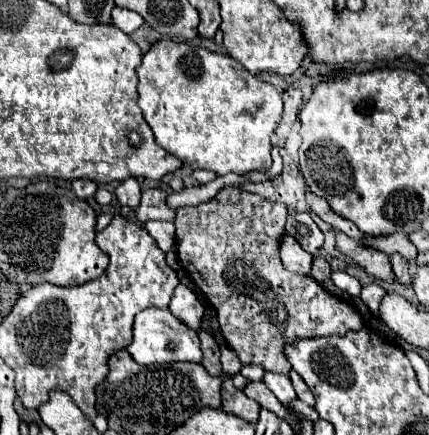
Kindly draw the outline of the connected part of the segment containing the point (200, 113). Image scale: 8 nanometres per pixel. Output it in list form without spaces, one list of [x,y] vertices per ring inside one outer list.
[[[161,39],[157,43],[153,43],[153,47],[143,55],[141,67],[137,67],[137,91],[139,91],[139,107],[143,111],[143,117],[147,121],[147,125],[151,127],[151,131],[157,135],[157,145],[161,145],[165,151],[169,151],[171,155],[175,155],[183,167],[189,169],[207,169],[213,171],[215,175],[225,175],[225,173],[237,173],[237,175],[249,175],[253,171],[267,171],[271,167],[271,135],[277,129],[277,123],[281,119],[281,111],[283,111],[283,101],[279,91],[257,79],[255,75],[251,75],[239,61],[235,61],[233,57],[225,55],[225,53],[213,53],[207,51],[205,47],[193,47],[187,43],[179,43],[179,41],[171,41],[171,39]]]

